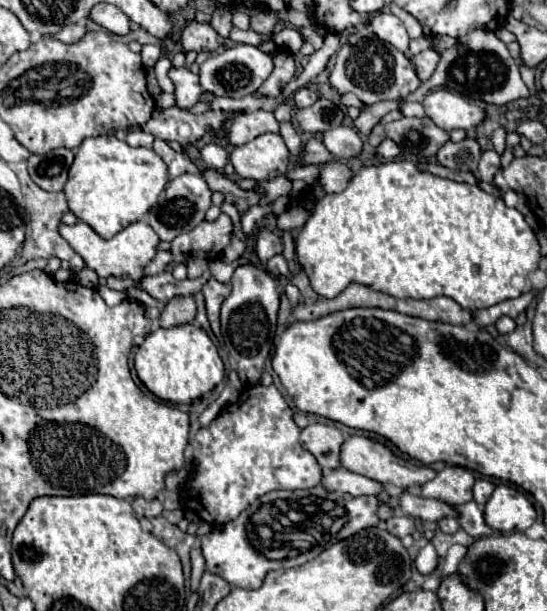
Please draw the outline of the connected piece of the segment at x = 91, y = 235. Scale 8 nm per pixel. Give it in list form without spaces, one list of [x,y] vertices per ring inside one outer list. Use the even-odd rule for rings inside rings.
[[[79,221],[75,225],[59,225],[59,233],[63,235],[63,239],[73,247],[73,251],[77,255],[83,257],[85,267],[93,269],[99,277],[129,277],[139,281],[143,277],[143,267],[147,263],[151,263],[151,259],[157,253],[157,243],[159,237],[157,233],[153,233],[153,229],[145,223],[145,221],[137,221],[127,225],[123,231],[119,231],[113,239],[101,239],[87,223]]]

